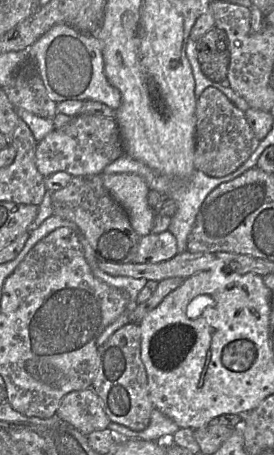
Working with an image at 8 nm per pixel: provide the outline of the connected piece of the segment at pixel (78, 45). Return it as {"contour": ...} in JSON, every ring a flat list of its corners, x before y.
{"contour":[[56,24,31,46,30,51,46,92,53,101,92,100,116,110,121,104,121,95,108,82,102,49,102,42,96,34]]}

